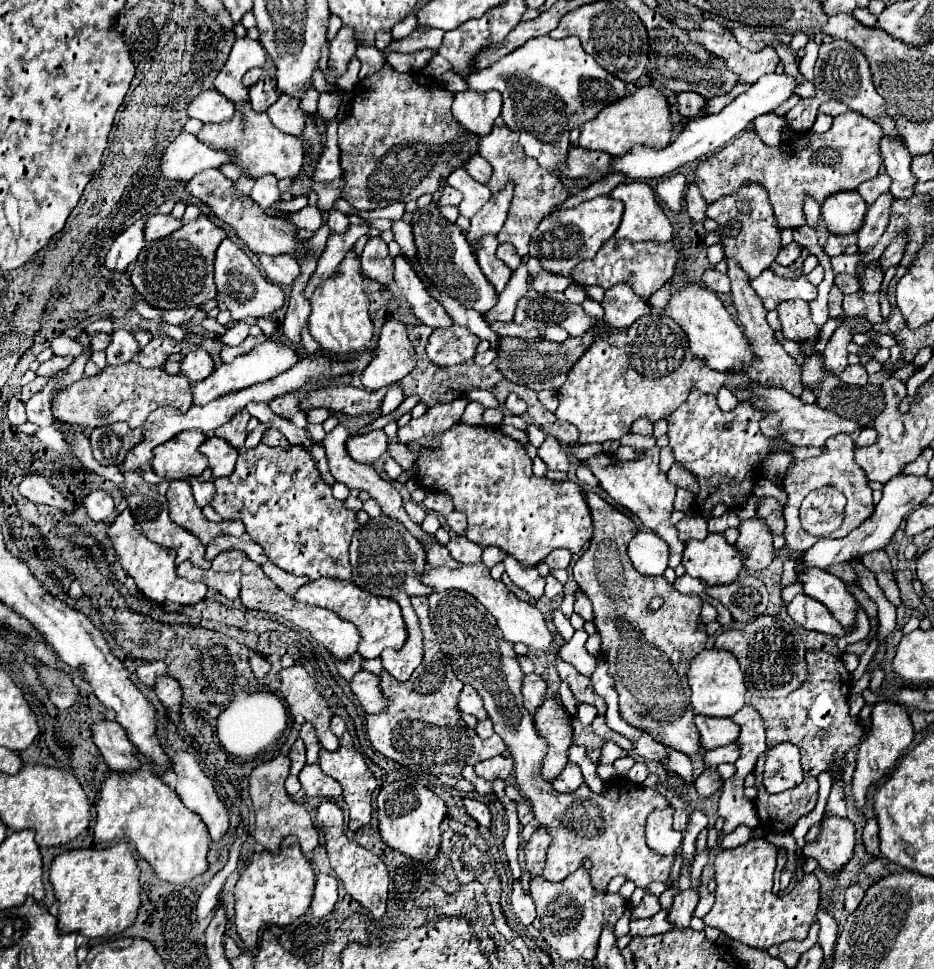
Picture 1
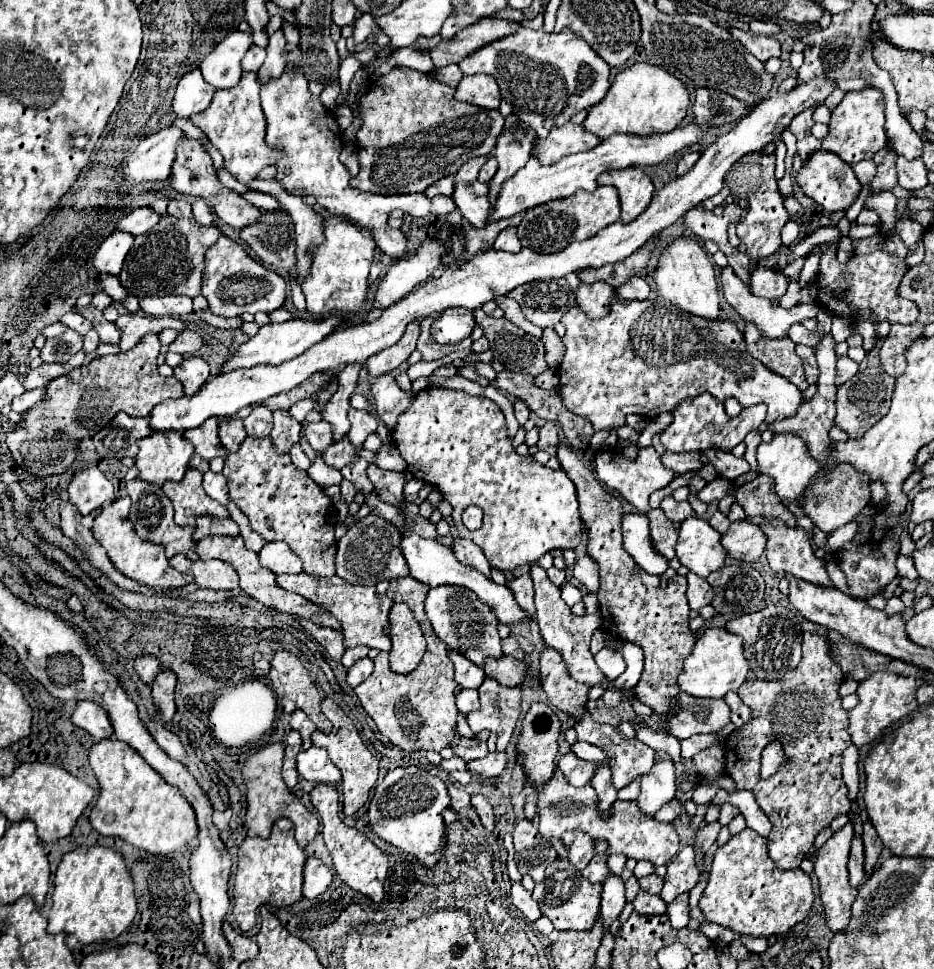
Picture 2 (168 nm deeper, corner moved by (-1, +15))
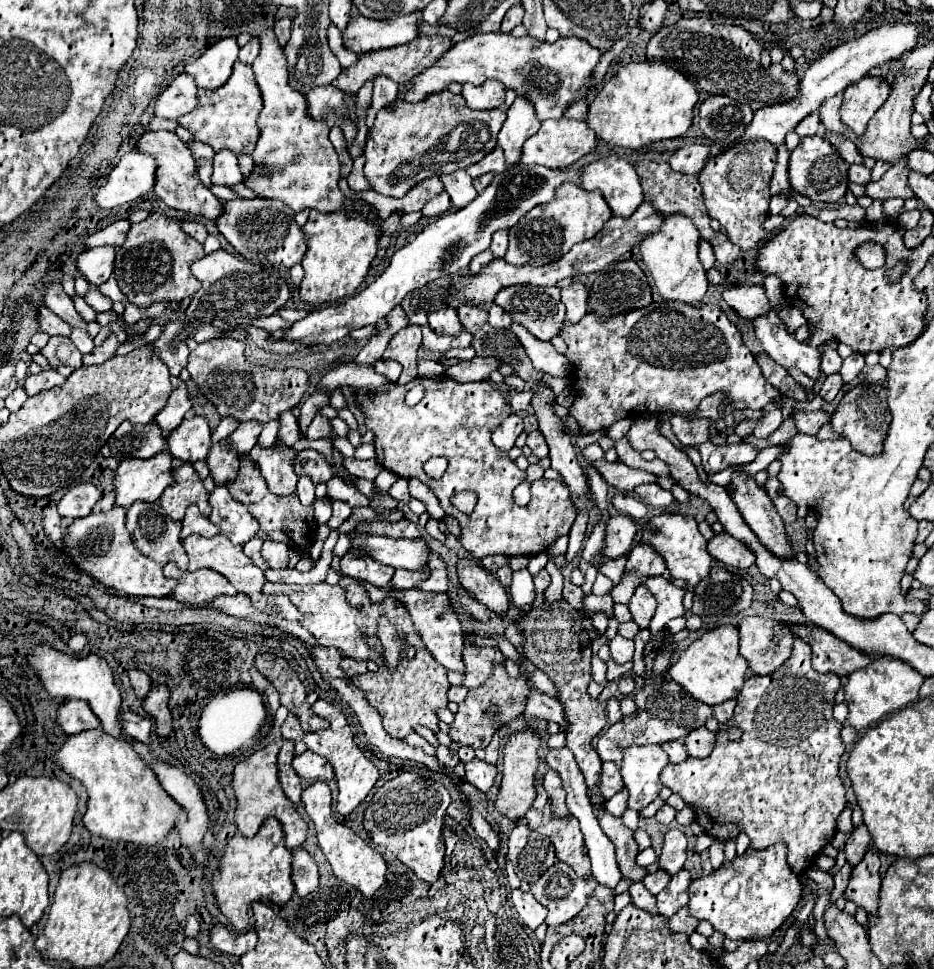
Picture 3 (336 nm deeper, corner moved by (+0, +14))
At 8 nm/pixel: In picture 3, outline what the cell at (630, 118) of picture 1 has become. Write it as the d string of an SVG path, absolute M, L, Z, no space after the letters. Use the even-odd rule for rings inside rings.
M653 60L627 64L601 86L593 104L589 104L587 126L607 144L637 150L659 140L683 136L693 122L691 114L697 100L695 86L677 70Z

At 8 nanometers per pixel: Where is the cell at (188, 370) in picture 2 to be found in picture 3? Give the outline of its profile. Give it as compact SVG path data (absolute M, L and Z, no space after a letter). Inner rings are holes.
M175 378L175 390L169 396L167 406L155 416L155 420L163 430L171 432L179 426L179 422L185 418L189 410L191 410L191 396L189 396L187 384L181 378Z

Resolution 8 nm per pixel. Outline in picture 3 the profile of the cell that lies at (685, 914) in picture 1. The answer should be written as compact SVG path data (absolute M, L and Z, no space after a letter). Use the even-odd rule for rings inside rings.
M687 906L679 908L677 914L673 914L673 916L669 918L669 930L671 930L671 932L683 932L683 934L689 936L691 932L695 932L695 928L697 928L697 918L691 918L691 916L689 916Z

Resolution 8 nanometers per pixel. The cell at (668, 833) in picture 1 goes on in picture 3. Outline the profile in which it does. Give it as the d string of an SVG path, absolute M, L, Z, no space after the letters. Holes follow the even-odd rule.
M657 744L653 746L631 746L623 756L623 784L629 790L629 808L643 810L661 792L663 784L659 780L661 770L669 764L665 750Z

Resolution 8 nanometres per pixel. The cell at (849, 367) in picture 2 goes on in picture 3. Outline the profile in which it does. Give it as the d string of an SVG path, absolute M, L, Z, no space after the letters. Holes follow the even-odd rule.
M829 374L821 386L821 396L825 400L835 400L835 396L841 392L843 388L843 378L841 374Z

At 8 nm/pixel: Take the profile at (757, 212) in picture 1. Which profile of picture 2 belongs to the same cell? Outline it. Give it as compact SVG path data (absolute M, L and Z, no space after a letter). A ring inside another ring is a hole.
M748 153L740 157L730 171L724 175L724 187L718 195L708 197L702 201L706 209L714 209L716 205L722 205L724 201L734 199L734 201L744 201L744 215L740 223L736 225L736 235L740 243L746 245L746 255L750 259L762 259L772 255L780 247L780 229L788 221L788 211L784 209L784 199L780 199L778 185L774 179L774 155L772 153Z

